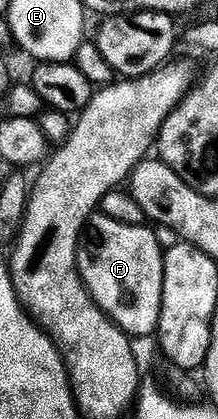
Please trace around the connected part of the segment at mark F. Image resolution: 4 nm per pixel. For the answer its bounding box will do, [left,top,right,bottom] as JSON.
[76,214,164,337]

